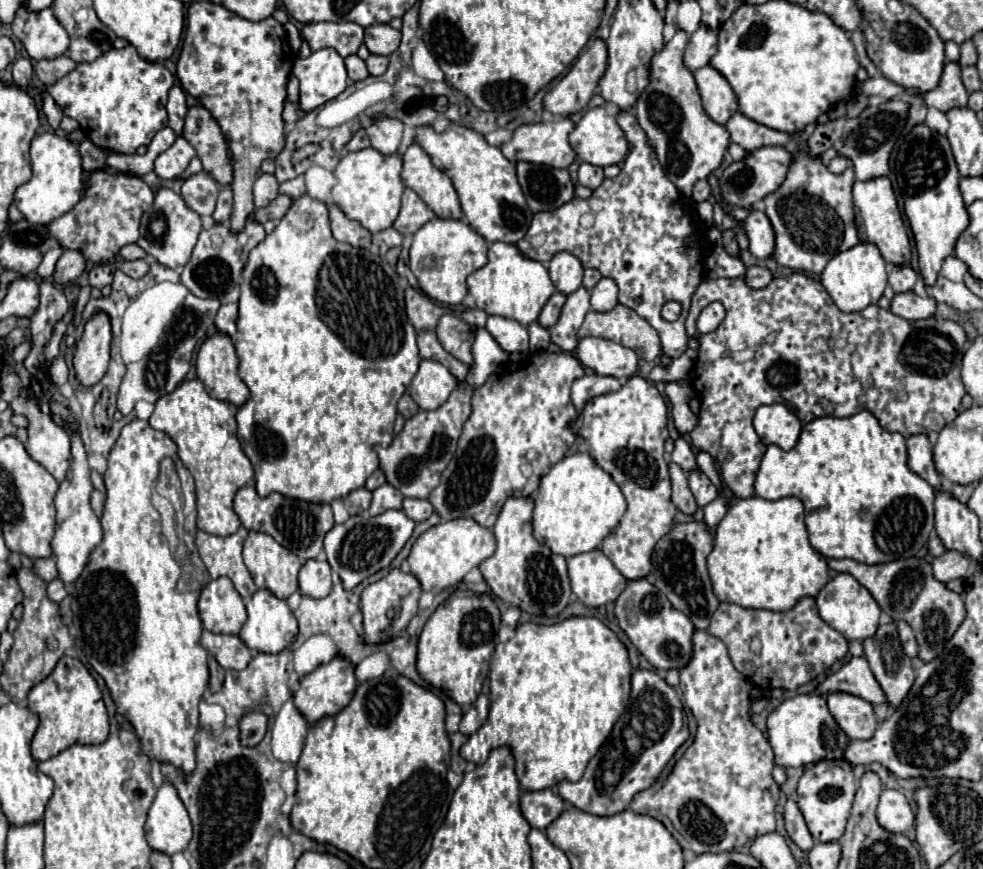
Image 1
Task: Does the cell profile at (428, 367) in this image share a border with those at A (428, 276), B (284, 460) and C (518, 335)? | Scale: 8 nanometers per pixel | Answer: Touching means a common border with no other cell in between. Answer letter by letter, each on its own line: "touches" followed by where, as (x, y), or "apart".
A: apart
B: touches (413, 376)
C: apart

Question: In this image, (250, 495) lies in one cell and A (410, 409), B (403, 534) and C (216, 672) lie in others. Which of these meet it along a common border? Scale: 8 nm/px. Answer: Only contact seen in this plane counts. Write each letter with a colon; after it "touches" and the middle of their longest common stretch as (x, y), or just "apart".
A: apart
B: touches (324, 537)
C: apart

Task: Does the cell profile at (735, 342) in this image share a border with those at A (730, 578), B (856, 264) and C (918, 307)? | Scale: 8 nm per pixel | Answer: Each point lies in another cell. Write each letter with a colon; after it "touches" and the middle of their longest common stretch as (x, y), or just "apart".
A: touches (743, 498)
B: touches (835, 303)
C: touches (909, 319)

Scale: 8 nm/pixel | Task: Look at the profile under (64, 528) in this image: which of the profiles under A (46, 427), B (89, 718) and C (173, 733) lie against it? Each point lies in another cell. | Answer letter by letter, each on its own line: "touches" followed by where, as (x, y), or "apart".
A: touches (71, 455)
B: apart
C: touches (91, 552)

